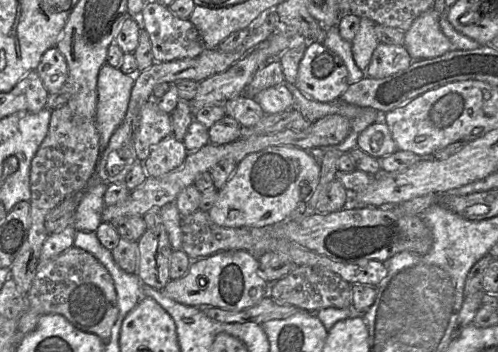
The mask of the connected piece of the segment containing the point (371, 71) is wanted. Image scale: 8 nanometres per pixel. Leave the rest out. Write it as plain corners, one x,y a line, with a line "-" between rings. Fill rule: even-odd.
379,43
365,70
366,76
375,79
385,78
407,69
412,58
404,46

